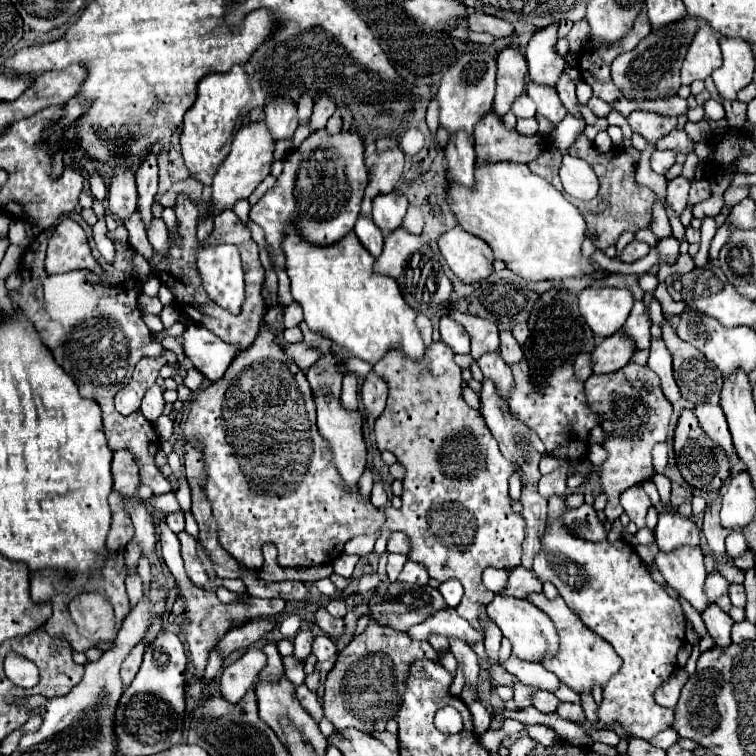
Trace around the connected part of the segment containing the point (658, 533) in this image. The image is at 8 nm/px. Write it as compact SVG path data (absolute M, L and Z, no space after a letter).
M662 512L654 536L662 552L672 552L680 546L700 546L698 526L678 512Z

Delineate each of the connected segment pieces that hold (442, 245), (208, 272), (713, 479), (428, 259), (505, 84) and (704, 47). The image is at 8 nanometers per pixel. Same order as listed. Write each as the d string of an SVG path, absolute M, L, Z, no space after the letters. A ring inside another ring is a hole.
M454 226L440 236L438 248L450 270L466 284L480 282L492 272L494 256L490 246L460 226Z
M232 244L206 246L198 252L198 272L204 288L218 306L240 314L244 304L244 270L240 252Z
M684 410L680 414L680 420L678 420L678 426L676 426L676 434L674 434L674 450L676 450L676 460L678 460L680 474L696 490L718 492L722 488L722 484L726 482L726 478L730 476L730 464L728 464L726 454L722 450L714 448L714 444L706 438L706 434L702 432L694 412ZM710 456L714 458L714 462L710 462Z
M404 228L386 234L384 250L374 262L374 272L394 278L406 304L416 312L424 312L428 308L444 304L452 292L452 282L442 270L440 256L430 248L428 242L424 242L420 236L408 234Z
M506 48L498 54L498 80L494 98L494 114L498 118L510 110L514 98L524 90L526 72L526 58L518 48Z
M704 24L698 28L698 32L686 52L686 58L684 58L684 64L680 70L682 84L690 86L694 80L708 78L712 74L712 70L720 68L720 62L722 62L722 54L720 54L718 36L708 24Z

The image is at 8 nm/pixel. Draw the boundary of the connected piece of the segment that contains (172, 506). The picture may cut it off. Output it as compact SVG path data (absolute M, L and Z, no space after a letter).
M168 492L166 494L162 494L160 498L150 498L148 500L154 508L158 508L158 510L162 510L164 514L170 514L170 512L174 512L174 510L180 510L180 512L184 512L182 510L182 506L178 504L178 500L176 500L176 494L174 492Z

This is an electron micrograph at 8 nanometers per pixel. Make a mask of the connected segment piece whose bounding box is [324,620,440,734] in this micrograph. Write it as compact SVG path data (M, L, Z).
M370 620L366 630L354 636L338 654L338 660L324 682L324 716L334 724L336 732L348 728L356 728L364 734L384 732L386 724L394 720L400 710L410 664L416 660L440 662L438 652L428 642L416 642L404 632Z

